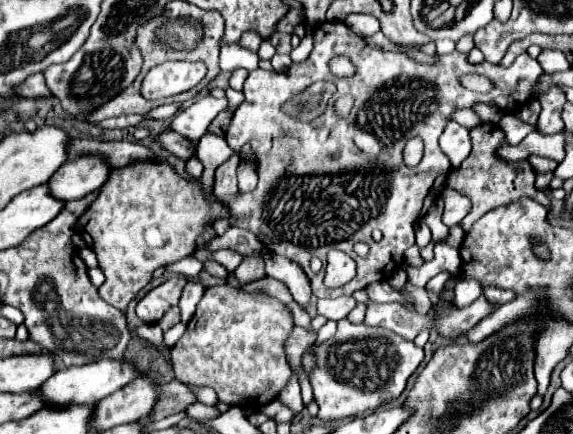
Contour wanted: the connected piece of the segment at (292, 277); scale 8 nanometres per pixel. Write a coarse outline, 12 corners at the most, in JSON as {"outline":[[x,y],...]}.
{"outline":[[265,253],[265,273],[287,285],[305,307],[311,287],[305,271],[287,257]]}

